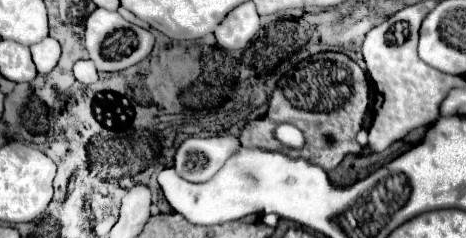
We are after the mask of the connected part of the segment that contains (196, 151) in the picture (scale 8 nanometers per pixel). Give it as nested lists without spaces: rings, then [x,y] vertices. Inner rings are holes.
[[[226,132],[212,138],[190,136],[176,148],[174,170],[188,182],[206,182],[238,146],[240,140]]]

